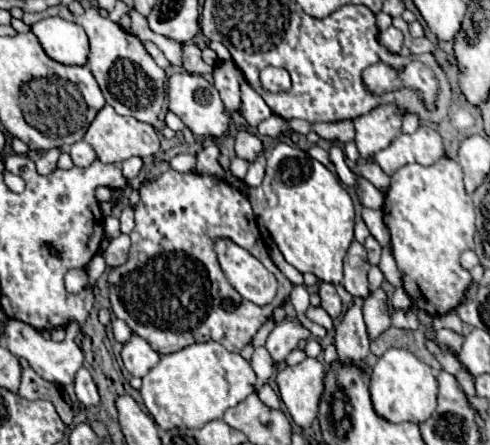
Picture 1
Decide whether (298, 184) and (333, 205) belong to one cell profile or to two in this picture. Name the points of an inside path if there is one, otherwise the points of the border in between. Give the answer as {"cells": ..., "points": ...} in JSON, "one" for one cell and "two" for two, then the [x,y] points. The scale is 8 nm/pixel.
{"cells":"one","points":[[329,195]]}

